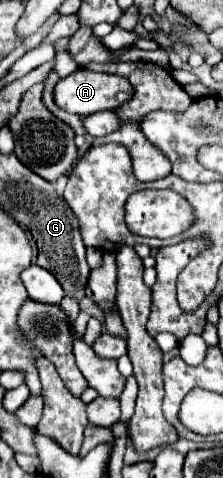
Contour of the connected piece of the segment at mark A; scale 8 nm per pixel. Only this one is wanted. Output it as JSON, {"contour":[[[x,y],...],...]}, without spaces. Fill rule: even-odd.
{"contour":[[[77,69],[69,77],[61,79],[55,87],[55,101],[61,109],[77,115],[93,115],[105,109],[117,109],[117,105],[123,105],[133,97],[133,85],[127,83],[121,75],[109,75],[109,73],[97,73],[89,69]]]}

